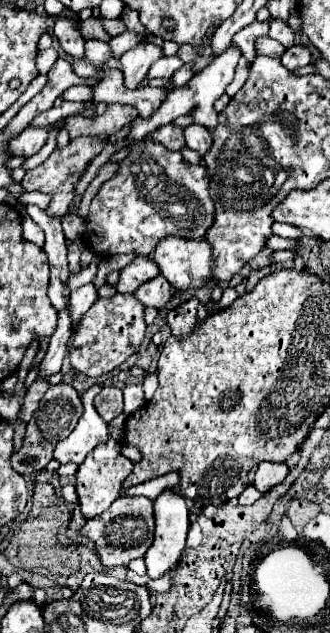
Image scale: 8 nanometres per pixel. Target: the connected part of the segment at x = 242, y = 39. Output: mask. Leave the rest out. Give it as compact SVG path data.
M262 21L258 25L250 23L250 27L244 27L242 31L238 31L234 35L234 43L240 47L240 51L244 53L244 57L248 61L252 61L256 57L256 51L254 51L254 39L258 35L266 35L268 33L268 21Z

